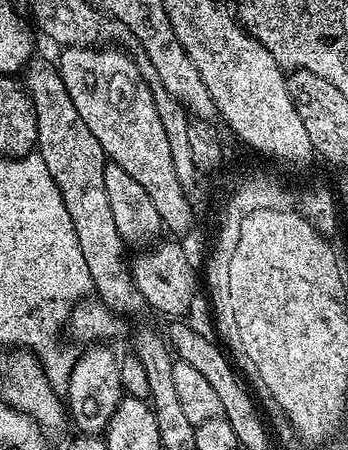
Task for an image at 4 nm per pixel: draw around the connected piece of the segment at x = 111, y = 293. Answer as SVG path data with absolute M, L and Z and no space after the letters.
M32 59L25 69L25 87L37 114L37 153L48 164L69 210L82 257L92 276L94 295L119 314L128 314L134 308L142 309L141 290L137 290L137 282L133 282L129 256L123 253L125 245L121 234L117 234L117 225L113 223L109 207L105 190L105 166L109 161L101 142L93 138L93 130L89 130L89 126L85 126L85 118L77 114L77 106L73 106L73 98L69 98L69 90L65 90L65 82L61 82L59 69L52 61L50 64L47 60Z

